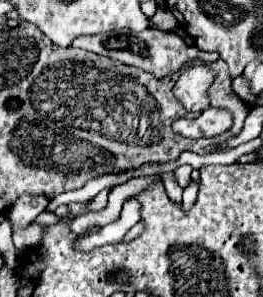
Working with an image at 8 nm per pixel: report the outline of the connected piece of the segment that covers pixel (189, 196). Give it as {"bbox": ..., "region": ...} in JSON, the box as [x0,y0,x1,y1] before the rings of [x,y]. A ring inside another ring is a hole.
{"bbox":[183,181,199,211],"region":[[[191,181],[191,185],[183,191],[183,211],[187,209],[191,209],[191,205],[195,205],[195,199],[197,199],[197,191],[199,191],[199,187],[197,187],[197,183],[195,181]]]}

